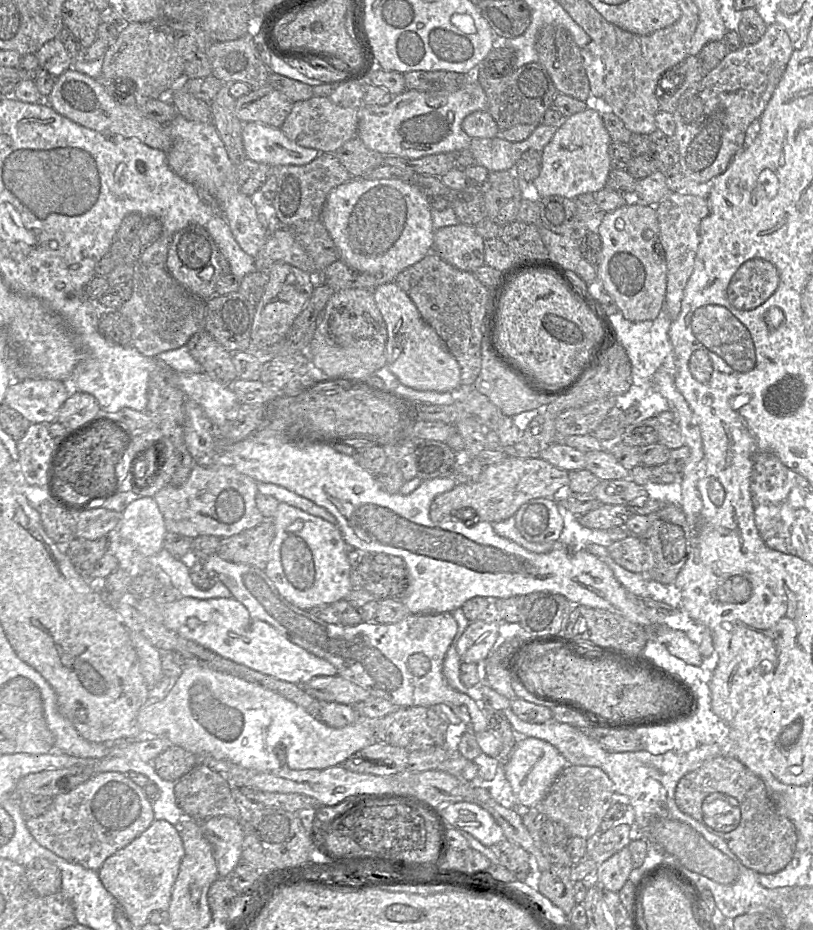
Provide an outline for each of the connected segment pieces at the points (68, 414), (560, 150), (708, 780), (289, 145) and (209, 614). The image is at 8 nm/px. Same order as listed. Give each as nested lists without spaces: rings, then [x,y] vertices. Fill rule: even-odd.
[[[72,389],[56,421],[71,430],[98,417],[101,413],[100,405],[93,395]]]
[[[586,108],[568,118],[541,152],[538,177],[529,184],[537,198],[561,196],[574,200],[583,193],[595,193],[606,186],[611,170],[608,148],[612,140],[602,121],[602,108]]]
[[[717,756],[684,775],[675,789],[675,802],[683,813],[722,838],[745,867],[759,874],[782,870],[795,854],[793,823],[778,811],[762,779],[734,757]]]
[[[259,122],[243,123],[242,140],[247,158],[273,169],[285,165],[306,165],[321,153],[296,144],[281,128]]]
[[[180,596],[164,605],[145,598],[133,604],[139,612],[182,638],[278,680],[303,685],[314,677],[338,675],[330,662],[292,643],[267,622],[252,618],[248,609],[233,597],[200,600]]]

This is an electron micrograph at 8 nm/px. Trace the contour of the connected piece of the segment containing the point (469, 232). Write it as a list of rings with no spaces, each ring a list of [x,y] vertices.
[[[458,223],[434,231],[432,252],[459,270],[474,272],[485,265],[484,241],[475,226]]]

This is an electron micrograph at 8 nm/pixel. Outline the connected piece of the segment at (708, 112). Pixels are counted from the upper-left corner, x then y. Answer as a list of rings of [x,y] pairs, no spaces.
[[[780,24],[767,25],[756,43],[742,45],[738,50],[728,52],[714,69],[707,72],[702,80],[692,84],[680,97],[672,113],[675,121],[673,137],[677,141],[680,168],[690,183],[711,183],[726,171],[732,159],[744,147],[749,126],[757,122],[766,108],[793,50],[793,43]]]

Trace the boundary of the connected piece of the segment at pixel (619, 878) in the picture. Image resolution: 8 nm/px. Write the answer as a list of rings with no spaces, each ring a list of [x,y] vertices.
[[[627,846],[597,866],[593,881],[601,888],[619,892],[632,873],[633,862]]]

